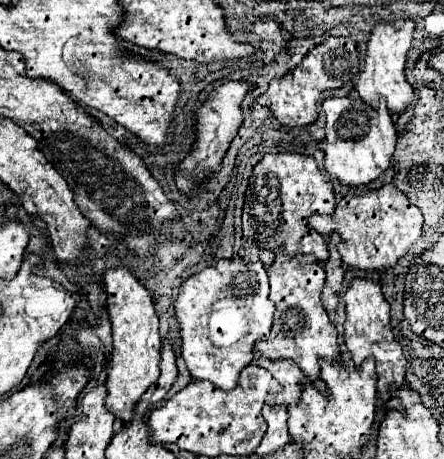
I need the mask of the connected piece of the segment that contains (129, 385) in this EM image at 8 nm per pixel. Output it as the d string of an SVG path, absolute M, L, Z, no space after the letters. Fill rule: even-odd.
M120 265L116 269L106 269L104 273L104 291L106 291L106 311L112 321L112 353L110 353L110 371L108 371L108 401L106 407L118 419L130 421L134 405L142 393L158 379L160 369L160 329L158 315L152 305L148 289L134 277L134 273Z

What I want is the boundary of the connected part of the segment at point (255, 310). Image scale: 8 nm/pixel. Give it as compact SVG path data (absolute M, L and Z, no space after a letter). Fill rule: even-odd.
M224 259L218 261L214 267L206 267L204 271L186 279L180 287L176 299L176 317L180 321L180 335L182 335L182 357L186 367L194 379L206 379L214 387L230 391L238 385L238 377L244 367L252 363L252 349L254 343L264 335L270 333L274 303L268 299L268 273L264 265L258 263L244 263L242 259Z

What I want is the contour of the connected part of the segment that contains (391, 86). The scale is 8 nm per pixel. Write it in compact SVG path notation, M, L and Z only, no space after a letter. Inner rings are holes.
M394 21L390 25L376 25L374 33L370 35L368 47L366 47L366 59L364 69L360 71L360 79L356 83L356 91L360 93L362 101L366 101L370 107L378 109L380 99L386 99L390 113L402 113L414 99L414 89L406 81L406 55L410 51L412 43L412 21Z

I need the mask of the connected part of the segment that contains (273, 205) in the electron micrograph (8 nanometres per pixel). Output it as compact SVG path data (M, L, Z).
M264 155L260 163L252 169L244 213L242 229L244 237L256 241L260 249L276 251L282 247L284 255L314 255L318 261L328 259L326 239L308 225L310 215L332 213L336 207L336 197L330 179L318 169L314 157L306 155Z

